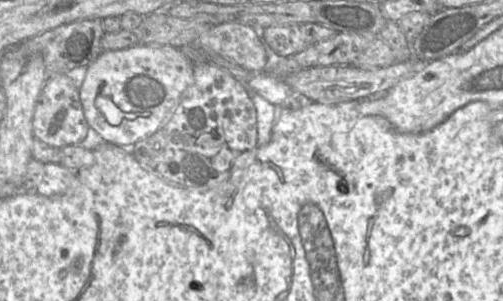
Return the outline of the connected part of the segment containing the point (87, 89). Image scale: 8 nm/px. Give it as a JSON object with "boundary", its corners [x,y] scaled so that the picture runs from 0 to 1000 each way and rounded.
{"boundary":[[[272,146],[241,166],[203,169],[171,226],[157,292],[171,399],[211,472],[258,492],[302,449],[334,402],[350,365],[368,299],[384,276],[386,213],[360,163],[338,150]]]}

